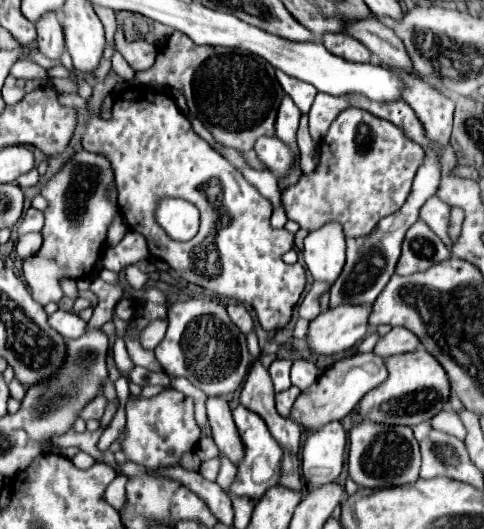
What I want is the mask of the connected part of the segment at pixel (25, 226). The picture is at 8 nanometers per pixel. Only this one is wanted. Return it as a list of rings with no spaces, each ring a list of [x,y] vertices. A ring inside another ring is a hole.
[[[30,208],[18,226],[18,237],[30,232],[40,232],[44,225],[43,213],[36,208]]]

